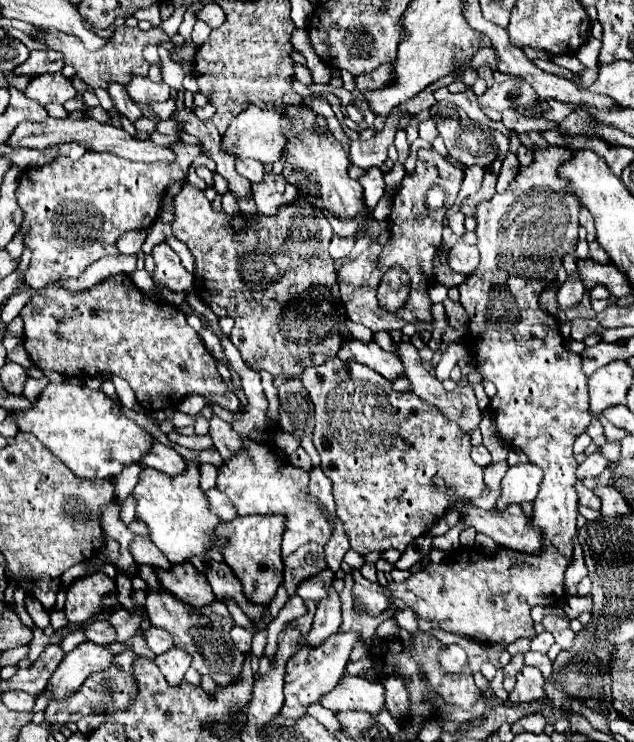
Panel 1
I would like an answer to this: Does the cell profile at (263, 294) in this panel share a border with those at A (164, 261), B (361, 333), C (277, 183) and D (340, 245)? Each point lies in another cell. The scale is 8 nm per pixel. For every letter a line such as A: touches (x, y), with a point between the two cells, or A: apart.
A: touches (193, 281)
B: touches (346, 325)
C: touches (278, 213)
D: touches (328, 249)

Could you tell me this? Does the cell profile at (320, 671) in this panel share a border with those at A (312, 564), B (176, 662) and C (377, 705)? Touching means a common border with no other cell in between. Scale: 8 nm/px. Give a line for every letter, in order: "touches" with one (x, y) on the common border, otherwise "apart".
A: apart
B: apart
C: touches (329, 690)

